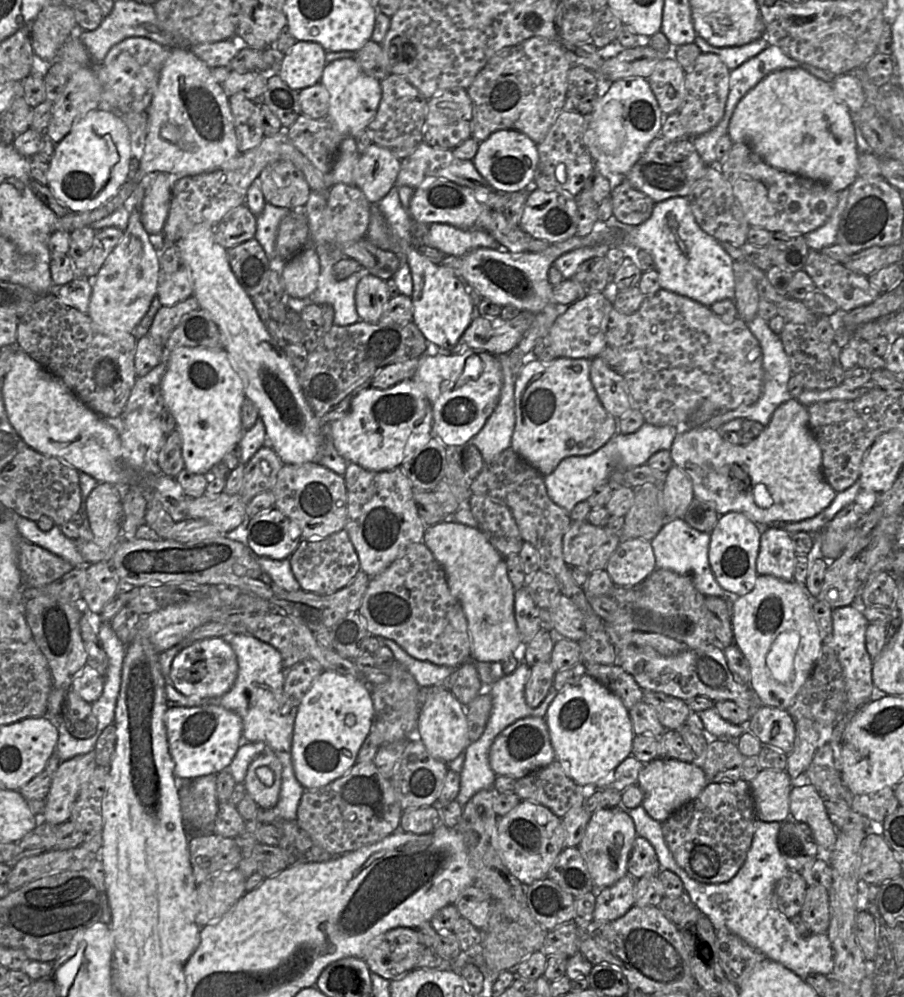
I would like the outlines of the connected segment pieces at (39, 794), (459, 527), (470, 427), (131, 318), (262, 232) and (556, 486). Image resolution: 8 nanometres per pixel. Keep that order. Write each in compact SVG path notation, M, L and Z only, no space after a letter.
M55 751L44 770L18 790L38 819L43 815L53 777L61 762Z
M447 517L425 530L423 542L443 568L448 587L462 607L468 623L471 658L485 663L504 662L521 650L514 612L515 588L507 574L505 558L484 533Z
M430 346L419 358L412 378L429 399L433 412L433 436L445 447L465 447L483 428L497 406L503 382L496 355L484 350L467 349L459 353L442 352Z
M132 209L121 240L92 279L87 315L98 331L105 335L132 334L156 297L161 275L159 255L154 238L141 223L140 209Z
M266 203L263 211L256 218L257 224L254 239L256 239L260 243L263 250L265 251L265 254L270 262L270 268L272 270L276 270L280 276L282 274L282 269L287 261L282 260L275 253L276 236L280 222L284 217L286 217L291 212L298 212L298 211L292 211L287 208L276 207Z
M648 422L634 433L617 433L603 447L590 455L564 458L552 473L544 476L547 493L554 503L570 513L576 504L587 501L598 486L608 484L612 473L626 472L636 466L647 464L649 458L659 451L670 451L677 434L678 428L655 426Z

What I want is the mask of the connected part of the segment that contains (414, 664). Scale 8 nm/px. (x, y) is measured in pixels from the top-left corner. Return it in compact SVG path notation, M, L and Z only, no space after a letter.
M378 636L377 638L382 645L390 648L395 660L407 668L420 687L444 685L457 668L416 659L404 651L394 640L381 636Z

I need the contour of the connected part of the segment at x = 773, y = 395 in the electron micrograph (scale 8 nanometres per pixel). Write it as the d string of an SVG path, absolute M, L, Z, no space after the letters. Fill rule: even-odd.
M756 316L754 319L747 323L747 326L751 330L752 334L758 340L763 357L763 371L764 371L764 383L763 390L760 398L752 405L739 407L732 411L723 412L710 418L706 423L700 427L706 427L714 430L719 428L725 423L734 419L748 419L757 421L763 426L767 426L775 412L775 410L783 403L792 399L792 396L788 389L788 382L792 376L792 370L790 367L789 358L784 350L782 341L779 335L775 334L769 327L768 323L760 316Z

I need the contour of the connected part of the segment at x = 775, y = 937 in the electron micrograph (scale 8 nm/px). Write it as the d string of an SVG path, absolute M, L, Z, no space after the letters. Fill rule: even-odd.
M642 805L623 809L632 819L637 835L645 838L654 848L660 870L669 870L681 879L690 901L710 919L715 930L729 930L736 934L768 959L780 963L804 981L810 974L832 975L834 954L828 934L800 937L790 920L779 911L775 901L775 884L790 871L777 846L779 822L756 819L750 850L736 876L727 883L705 884L692 879L677 864L665 842L662 823L652 819Z

